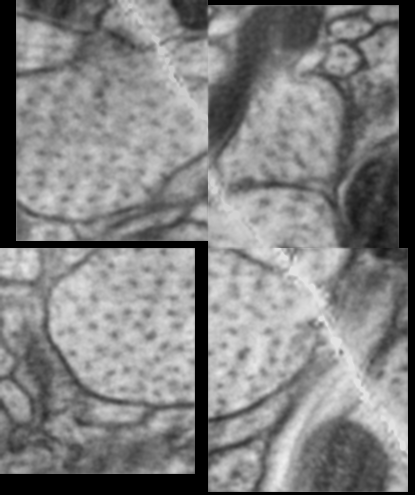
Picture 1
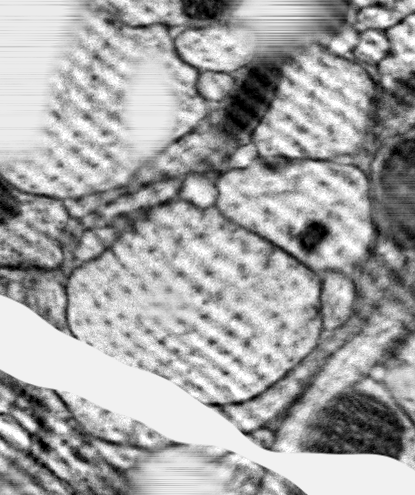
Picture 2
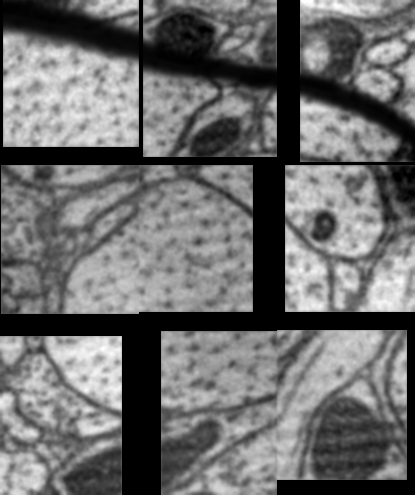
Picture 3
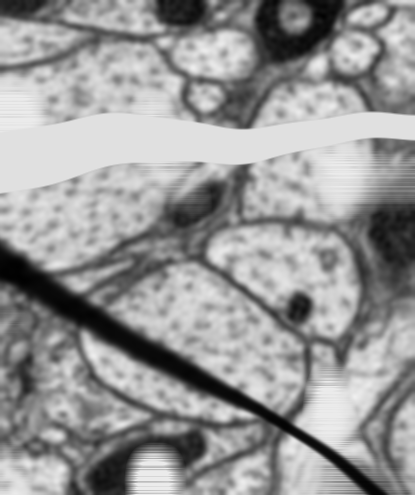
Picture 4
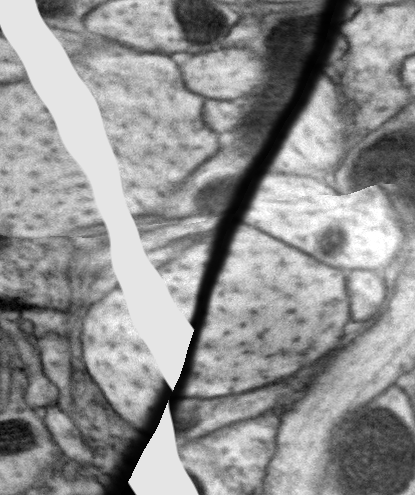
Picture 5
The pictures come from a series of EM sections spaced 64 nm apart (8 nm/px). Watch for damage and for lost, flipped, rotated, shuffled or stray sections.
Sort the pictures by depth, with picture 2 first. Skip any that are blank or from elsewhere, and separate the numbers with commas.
2, 1, 5, 3, 4

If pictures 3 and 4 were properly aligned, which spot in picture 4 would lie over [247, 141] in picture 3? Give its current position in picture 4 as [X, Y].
[225, 210]

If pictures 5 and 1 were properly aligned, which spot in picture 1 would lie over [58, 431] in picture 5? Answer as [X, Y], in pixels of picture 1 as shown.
[9, 400]

